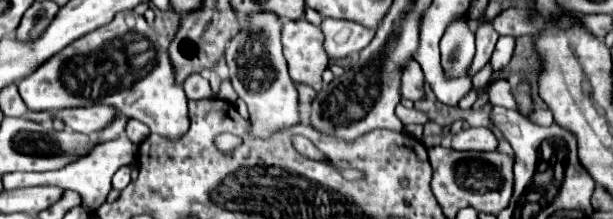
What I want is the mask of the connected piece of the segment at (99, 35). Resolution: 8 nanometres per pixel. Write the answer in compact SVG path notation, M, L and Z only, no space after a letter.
M118 16L118 22L110 22L94 30L92 34L78 38L76 42L66 46L66 50L44 62L36 72L32 72L18 84L18 92L30 110L62 110L62 108L76 108L90 104L106 104L106 106L114 106L116 110L120 110L130 118L138 118L150 128L152 134L160 134L162 138L168 140L182 138L190 126L188 98L182 86L174 84L174 70L168 52L158 54L154 46L156 46L154 32L132 34L132 26L120 24L120 16Z

